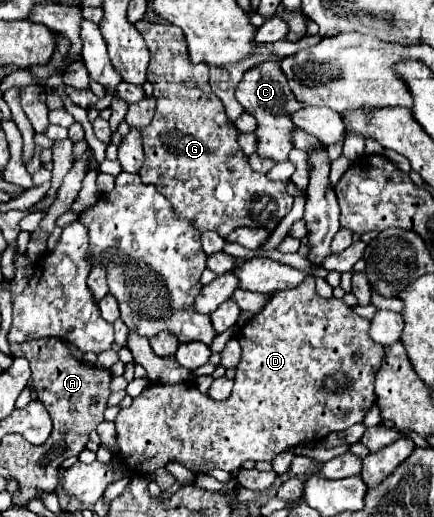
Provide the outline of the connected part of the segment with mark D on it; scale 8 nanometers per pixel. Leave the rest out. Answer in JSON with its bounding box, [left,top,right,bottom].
[112,277,384,475]

